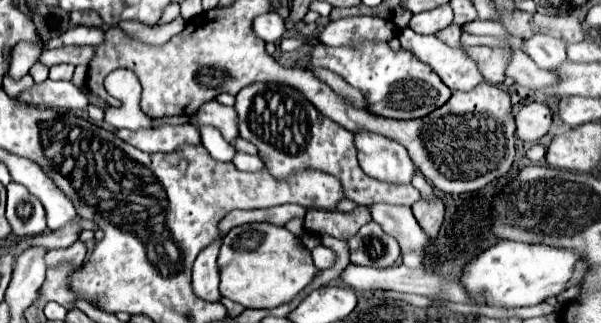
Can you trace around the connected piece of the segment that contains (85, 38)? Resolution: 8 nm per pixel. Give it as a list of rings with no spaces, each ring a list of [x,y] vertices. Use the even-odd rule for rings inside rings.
[[[72,27],[56,39],[48,41],[48,49],[66,45],[100,45],[104,43],[104,31],[94,27]]]

